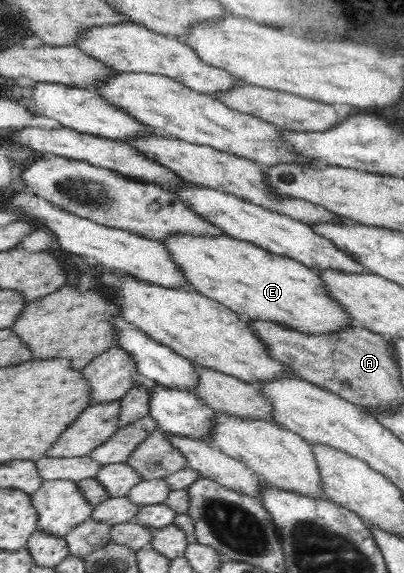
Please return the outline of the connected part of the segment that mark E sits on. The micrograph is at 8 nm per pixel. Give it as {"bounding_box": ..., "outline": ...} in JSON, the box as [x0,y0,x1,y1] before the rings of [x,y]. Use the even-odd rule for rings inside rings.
{"bounding_box":[162,233,352,335],"outline":[[[226,233],[210,237],[209,235],[170,235],[162,244],[168,248],[172,260],[185,270],[190,287],[196,292],[225,305],[247,320],[273,321],[285,325],[294,331],[308,335],[328,335],[352,327],[352,316],[340,306],[336,298],[330,296],[318,271],[306,267],[290,257],[274,255],[249,241],[234,239]]]}

